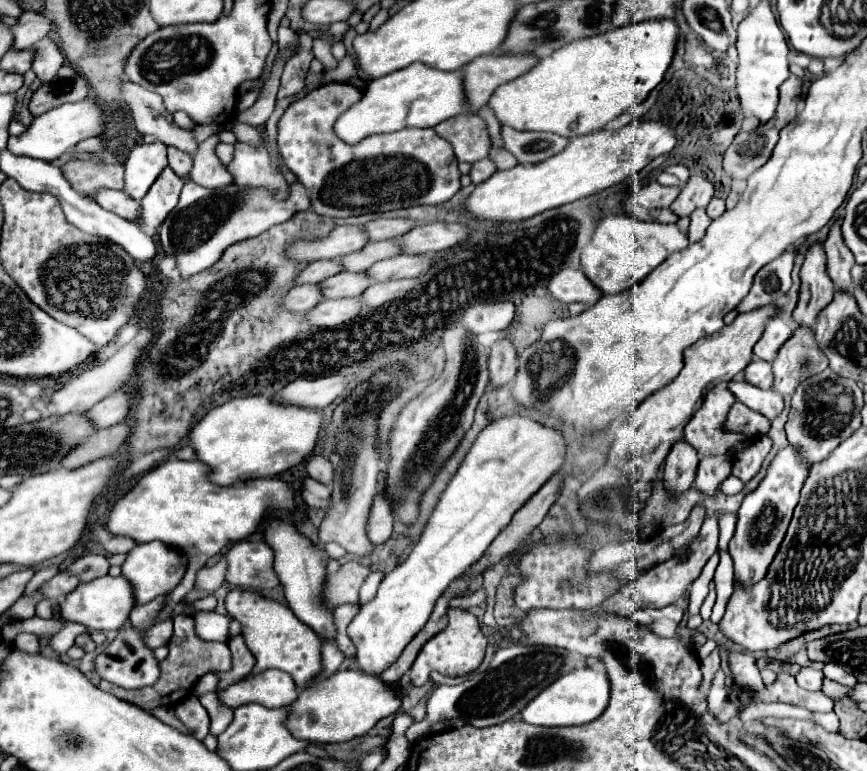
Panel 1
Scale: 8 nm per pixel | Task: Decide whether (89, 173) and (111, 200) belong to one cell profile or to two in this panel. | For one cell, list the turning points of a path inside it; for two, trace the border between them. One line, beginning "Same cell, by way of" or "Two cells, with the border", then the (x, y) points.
Two cells, with the border (95, 200), (96, 194), (103, 189), (123, 191)

